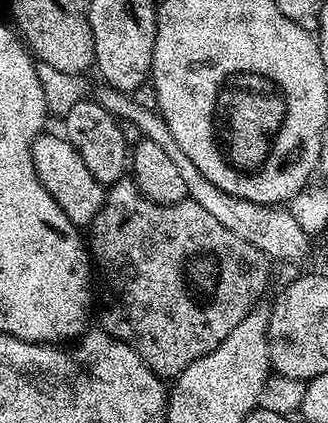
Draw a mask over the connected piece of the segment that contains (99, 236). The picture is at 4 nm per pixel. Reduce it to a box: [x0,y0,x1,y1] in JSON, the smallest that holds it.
[87,179,270,379]

